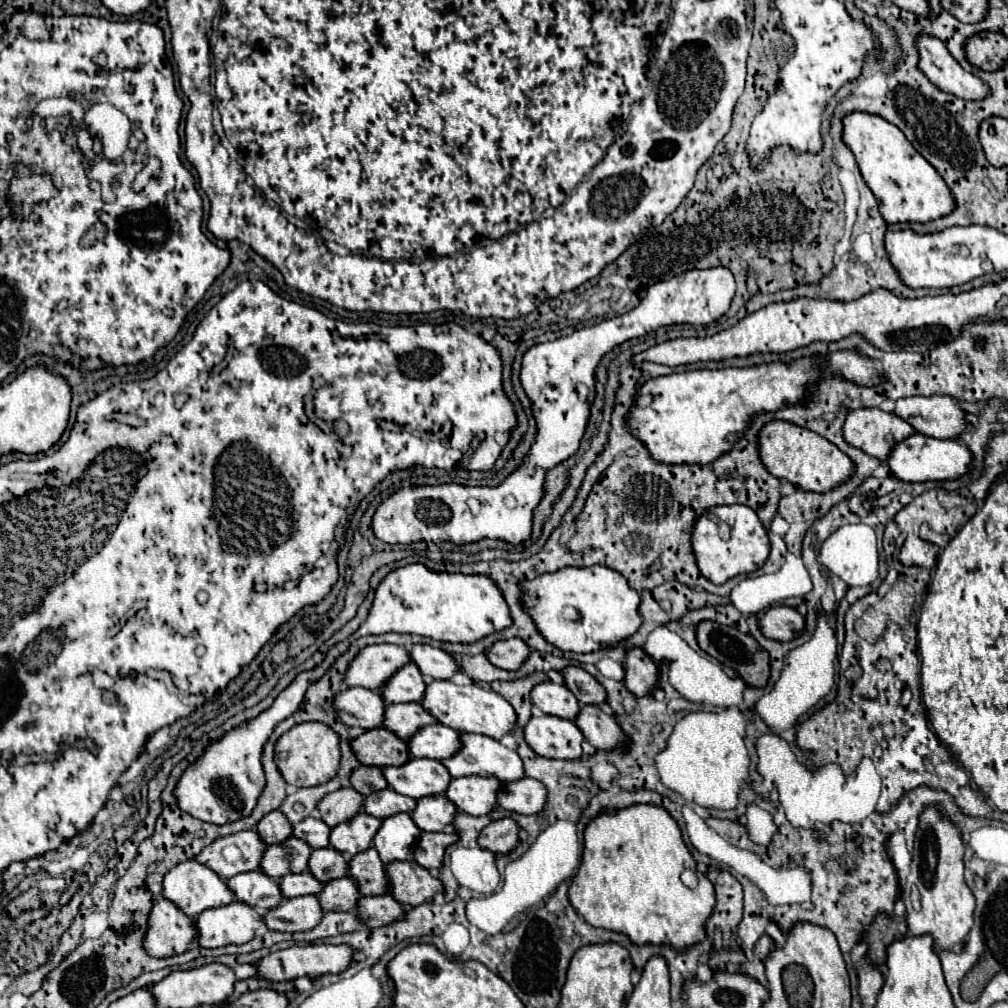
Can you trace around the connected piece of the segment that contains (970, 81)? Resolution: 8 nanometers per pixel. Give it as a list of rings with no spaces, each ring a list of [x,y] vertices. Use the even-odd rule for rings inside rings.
[[[917,39],[919,69],[945,93],[967,101],[981,101],[989,95],[989,85],[965,71],[939,39]]]

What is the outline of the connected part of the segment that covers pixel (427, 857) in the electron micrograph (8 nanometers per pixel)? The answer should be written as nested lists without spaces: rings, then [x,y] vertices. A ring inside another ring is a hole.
[[[423,833],[419,845],[413,851],[413,857],[425,869],[439,869],[443,863],[445,849],[457,839],[457,833]]]

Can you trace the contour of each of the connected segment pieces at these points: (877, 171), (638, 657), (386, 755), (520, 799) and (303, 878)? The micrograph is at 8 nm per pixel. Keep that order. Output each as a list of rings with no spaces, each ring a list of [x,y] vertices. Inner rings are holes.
[[[851,113],[843,123],[843,139],[853,151],[861,175],[877,197],[883,219],[893,223],[929,223],[953,213],[955,199],[943,177],[915,151],[897,127],[879,115]]]
[[[631,649],[625,657],[625,681],[623,683],[635,697],[649,695],[659,685],[657,663],[643,649]]]
[[[385,727],[371,729],[353,739],[353,751],[361,765],[373,765],[381,769],[401,767],[411,757],[407,743]]]
[[[519,779],[517,783],[505,783],[499,793],[499,805],[511,813],[537,815],[547,803],[547,789],[535,779]]]
[[[309,871],[299,875],[285,875],[279,879],[281,891],[285,897],[301,897],[301,895],[319,895],[323,883],[317,881]]]

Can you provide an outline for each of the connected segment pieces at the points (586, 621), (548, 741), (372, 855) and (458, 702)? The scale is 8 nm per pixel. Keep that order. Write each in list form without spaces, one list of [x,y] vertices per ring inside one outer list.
[[[593,565],[587,569],[565,567],[549,575],[539,575],[537,579],[533,579],[533,583],[525,583],[525,609],[529,611],[529,615],[533,615],[533,621],[537,623],[541,635],[561,651],[593,653],[599,649],[615,647],[617,643],[629,639],[643,623],[639,615],[639,603],[641,595],[627,585],[627,579],[605,565]]]
[[[553,715],[531,717],[525,727],[525,741],[529,747],[547,759],[581,759],[583,739],[583,733],[573,721],[557,719]]]
[[[375,847],[367,849],[365,853],[355,855],[349,861],[349,873],[359,883],[359,891],[369,895],[385,895],[389,891],[389,879],[385,871],[385,863],[379,859]]]
[[[433,681],[427,685],[421,705],[439,719],[439,723],[461,731],[461,733],[479,733],[493,739],[501,739],[511,733],[517,723],[517,713],[513,705],[503,699],[499,693],[485,689],[481,685],[455,685],[453,681]]]

